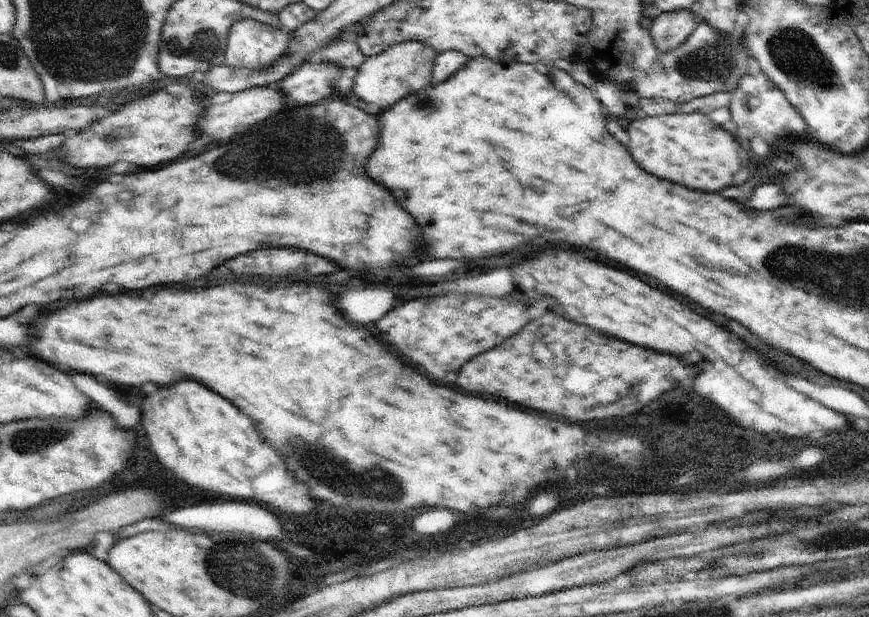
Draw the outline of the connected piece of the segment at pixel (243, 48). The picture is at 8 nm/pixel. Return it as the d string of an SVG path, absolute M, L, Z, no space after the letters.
M236 20L227 36L223 64L238 68L268 68L288 52L292 34L258 20Z

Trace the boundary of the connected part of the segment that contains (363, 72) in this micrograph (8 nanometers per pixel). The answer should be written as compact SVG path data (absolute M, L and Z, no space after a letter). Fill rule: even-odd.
M418 40L392 45L379 55L367 58L366 62L357 69L352 88L354 94L358 100L363 100L366 104L376 104L381 111L388 110L398 100L430 86L432 68L438 56L440 52L432 50L430 46Z

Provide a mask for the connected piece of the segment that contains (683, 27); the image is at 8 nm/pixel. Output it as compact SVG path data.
M676 10L676 12L658 12L649 29L658 52L670 52L684 44L696 28L692 10Z

